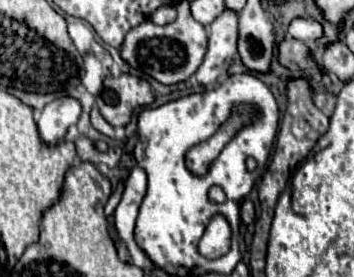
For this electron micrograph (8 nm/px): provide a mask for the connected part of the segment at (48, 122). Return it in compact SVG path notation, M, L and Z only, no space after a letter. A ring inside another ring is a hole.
M61 97L45 105L37 121L41 141L47 143L49 147L61 143L65 139L67 129L79 121L79 115L81 115L79 101L71 97Z

